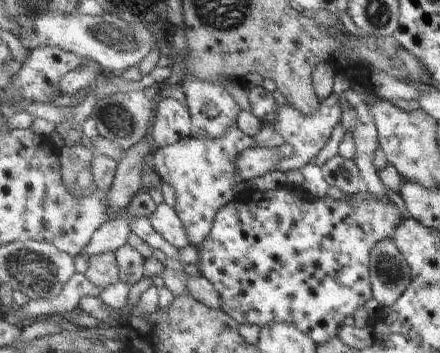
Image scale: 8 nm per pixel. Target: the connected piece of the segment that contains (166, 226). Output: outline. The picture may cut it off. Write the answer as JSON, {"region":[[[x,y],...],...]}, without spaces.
{"region":[[[159,204],[156,213],[151,215],[150,221],[153,228],[175,248],[181,249],[192,245],[184,222],[171,205]]]}

